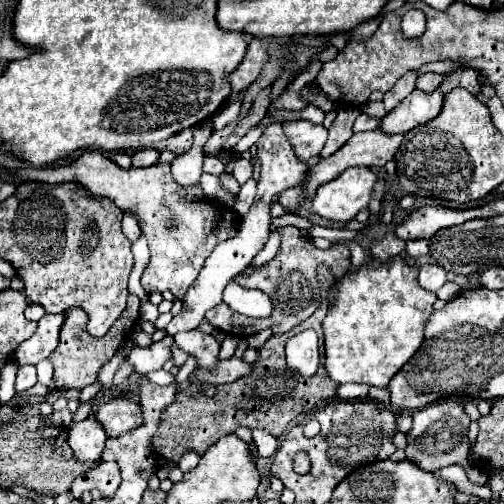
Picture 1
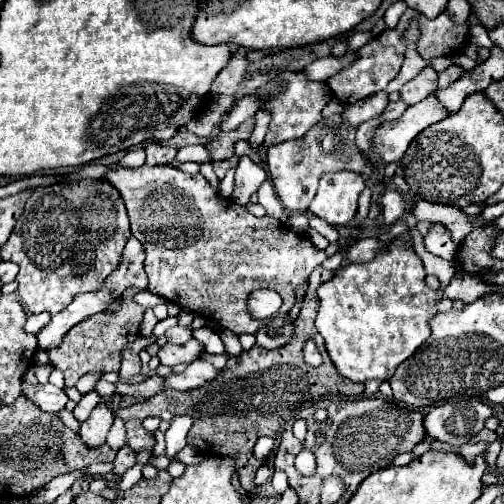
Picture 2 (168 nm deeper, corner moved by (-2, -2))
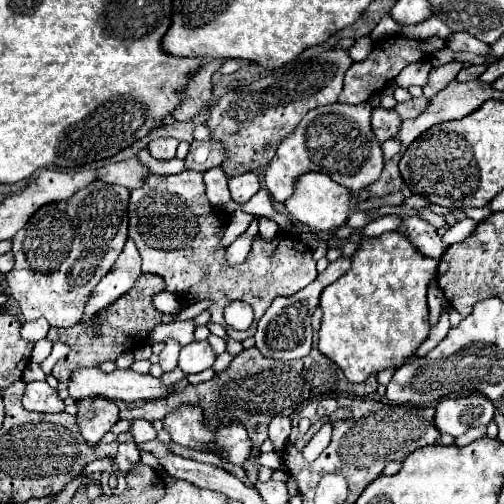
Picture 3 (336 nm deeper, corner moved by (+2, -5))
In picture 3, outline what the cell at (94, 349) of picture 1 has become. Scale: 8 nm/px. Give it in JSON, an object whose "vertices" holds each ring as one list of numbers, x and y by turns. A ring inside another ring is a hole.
{"vertices":[[142,273,138,277,134,289,130,289,124,297,118,297,108,309,102,309,94,319,76,323,74,327,68,327,68,329,52,327,48,333,48,339,62,341,70,347,68,357,54,365,52,375,58,381,68,381,70,373,78,367,94,367,108,359,114,361,126,349,130,349,130,351,136,349,144,339,148,339,150,331,162,323,162,313,158,309,154,309,154,305,152,305,152,295,156,295,160,291,164,291,164,281,160,281,160,277,156,277,156,275]]}

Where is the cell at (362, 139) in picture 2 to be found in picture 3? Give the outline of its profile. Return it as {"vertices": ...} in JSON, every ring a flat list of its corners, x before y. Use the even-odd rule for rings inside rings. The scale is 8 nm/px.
{"vertices":[[376,107,372,111,372,131,378,141,394,139,396,133,400,131,400,125,402,125,402,119,394,109]]}

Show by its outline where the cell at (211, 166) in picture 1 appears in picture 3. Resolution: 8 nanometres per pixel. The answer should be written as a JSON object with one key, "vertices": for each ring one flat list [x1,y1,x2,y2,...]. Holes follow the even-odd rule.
{"vertices":[[212,167,204,173,204,185,206,185,206,197,212,207,234,213,240,205,232,201,228,193,228,175,220,167]]}

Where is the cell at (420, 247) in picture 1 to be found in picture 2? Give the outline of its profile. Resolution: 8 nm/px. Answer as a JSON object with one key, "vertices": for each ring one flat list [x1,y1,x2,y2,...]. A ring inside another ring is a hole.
{"vertices":[[434,226,426,236,424,236,424,246,428,252,444,258,444,260,450,260,454,254,456,254,456,244,452,242,450,234,440,228,440,226]]}

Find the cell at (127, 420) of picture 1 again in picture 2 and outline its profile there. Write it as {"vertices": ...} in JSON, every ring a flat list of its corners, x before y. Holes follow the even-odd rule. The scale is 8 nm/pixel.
{"vertices":[[318,266,310,274,308,292,302,300,302,310,294,324,294,336,292,342,288,342,288,346,280,346,280,350,264,350,260,346,252,346,250,350,242,352,242,356,228,358,224,372,216,380,204,384,202,388,188,392,168,390,144,402,118,408,116,416,126,422,128,446,135,452,154,448,154,434,144,430,142,426,144,418,158,416,164,410,170,410,173,415,190,415,194,420,194,428,188,433,187,444,194,446,206,456,222,454,234,458,242,488,246,492,252,492,252,488,256,486,254,472,258,466,262,466,262,462,258,462,252,456,252,448,260,436,280,436,284,422,288,422,288,418,294,418,300,410,308,408,310,404,314,404,324,396,360,396,364,390,364,384,354,384,336,372,332,360,326,354,324,340,314,328,314,318,318,310,316,288,326,280,330,280,332,276,334,272,322,266],[310,338,318,344,320,354,324,356,324,362,318,370,310,368,302,360,302,346]]}

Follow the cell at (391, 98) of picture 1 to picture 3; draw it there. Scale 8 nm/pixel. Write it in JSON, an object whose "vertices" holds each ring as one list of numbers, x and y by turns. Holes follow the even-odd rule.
{"vertices":[[450,61,446,65,440,65,440,67,434,67,430,71,430,79,428,79,428,85,424,87,424,97,432,99,436,93,440,93,440,89,446,89,450,81,456,79,456,75,460,73,462,69,462,63,458,61]]}

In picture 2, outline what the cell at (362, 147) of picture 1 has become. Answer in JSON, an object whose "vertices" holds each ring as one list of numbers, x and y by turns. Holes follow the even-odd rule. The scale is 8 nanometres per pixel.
{"vertices":[[430,94,426,100,414,106,408,106,398,120,376,128,372,138,372,148,364,154,366,160,372,162,372,166,376,166,378,162,384,162,386,166,392,162,398,162,418,132,446,118,446,112,440,108,442,106]]}

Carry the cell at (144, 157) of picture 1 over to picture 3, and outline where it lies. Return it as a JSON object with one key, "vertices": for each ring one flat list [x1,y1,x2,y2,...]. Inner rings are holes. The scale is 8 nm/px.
{"vertices":[[160,137,160,139,150,141,148,149,150,149,150,155,152,155,154,159,172,159,172,157,176,155,178,143,180,143,180,141,176,141,176,139]]}

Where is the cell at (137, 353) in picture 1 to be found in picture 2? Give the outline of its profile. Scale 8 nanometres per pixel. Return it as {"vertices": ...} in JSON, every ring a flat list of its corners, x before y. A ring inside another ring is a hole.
{"vertices":[[190,340,186,344,172,344,172,342,166,342,160,350,158,350,158,358,160,358,160,364,164,366,176,366,176,364,190,364,194,360,198,360,202,352,202,346,200,342,196,340]]}

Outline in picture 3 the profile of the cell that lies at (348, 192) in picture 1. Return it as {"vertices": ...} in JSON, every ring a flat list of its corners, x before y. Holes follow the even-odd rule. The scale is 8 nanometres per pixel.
{"vertices":[[304,173,304,177,300,177,300,181,296,183,292,197,288,197,288,201,284,201,284,205,296,221,308,225,310,229,330,231,330,229,336,229,346,223,346,219,350,215,350,193,346,187,334,183,324,173]]}

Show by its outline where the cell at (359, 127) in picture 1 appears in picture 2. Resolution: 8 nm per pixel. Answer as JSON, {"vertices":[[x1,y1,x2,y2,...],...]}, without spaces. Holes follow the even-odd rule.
{"vertices":[[398,100,398,102,390,102,390,104,384,108,384,112,380,114,382,124,386,124,386,122,392,122,392,120,400,118,400,116,404,114,404,110,406,110,406,104,404,104,402,100]]}

